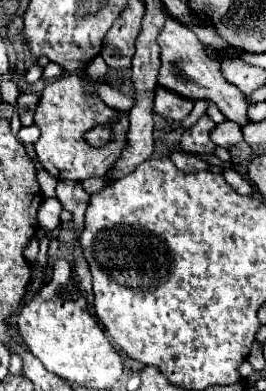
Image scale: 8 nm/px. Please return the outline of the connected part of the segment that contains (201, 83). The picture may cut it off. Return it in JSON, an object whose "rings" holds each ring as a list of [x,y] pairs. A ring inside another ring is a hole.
{"rings":[[[167,16],[165,26],[157,36],[157,44],[161,48],[161,70],[159,70],[159,78],[157,78],[159,86],[163,86],[171,92],[177,92],[189,100],[215,102],[227,120],[233,120],[241,126],[245,126],[249,122],[247,120],[249,104],[245,102],[245,96],[241,94],[241,90],[237,90],[237,86],[233,86],[231,82],[227,82],[223,78],[221,64],[207,54],[207,48],[199,42],[199,38],[189,28],[185,28],[173,16]]]}

